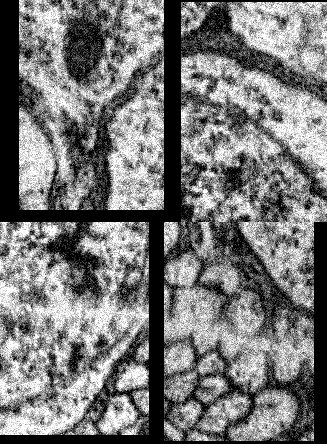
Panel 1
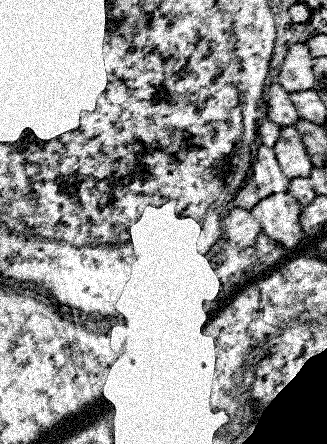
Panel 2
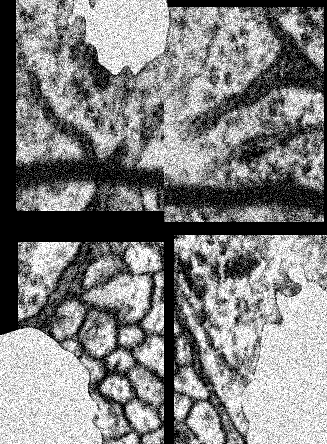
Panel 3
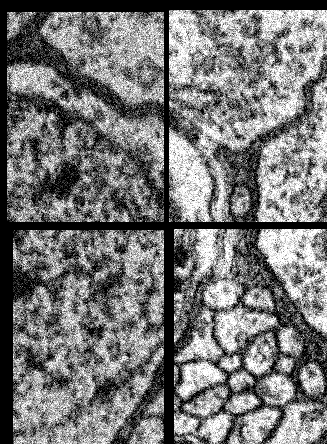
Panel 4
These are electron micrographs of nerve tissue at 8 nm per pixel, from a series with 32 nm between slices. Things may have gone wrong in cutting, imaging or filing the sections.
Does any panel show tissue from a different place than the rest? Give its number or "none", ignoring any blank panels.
none

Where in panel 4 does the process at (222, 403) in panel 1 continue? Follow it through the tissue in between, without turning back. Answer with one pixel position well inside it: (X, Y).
(249, 431)

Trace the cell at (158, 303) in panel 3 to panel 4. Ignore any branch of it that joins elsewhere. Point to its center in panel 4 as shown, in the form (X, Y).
(200, 345)

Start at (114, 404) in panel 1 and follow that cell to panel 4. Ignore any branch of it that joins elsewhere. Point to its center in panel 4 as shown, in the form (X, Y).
(149, 433)

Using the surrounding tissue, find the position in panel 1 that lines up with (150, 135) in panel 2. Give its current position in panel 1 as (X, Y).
(57, 260)

